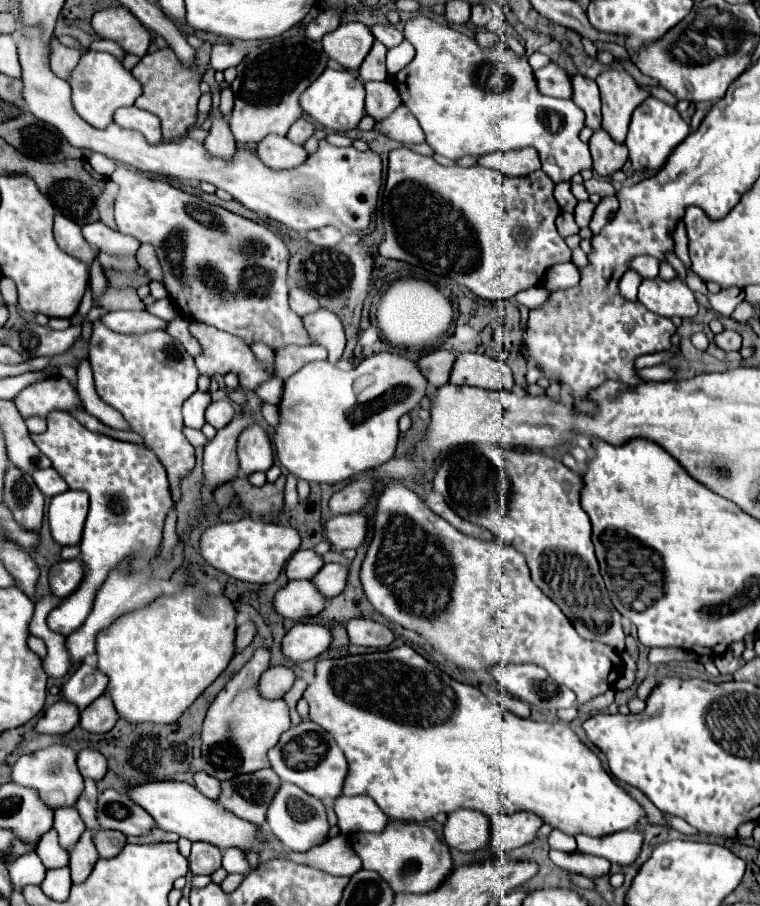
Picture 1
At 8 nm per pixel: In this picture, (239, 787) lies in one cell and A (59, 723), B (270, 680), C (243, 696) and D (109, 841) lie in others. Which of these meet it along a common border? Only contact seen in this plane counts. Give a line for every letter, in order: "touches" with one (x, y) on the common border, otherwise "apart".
A: apart
B: apart
C: touches (244, 773)
D: apart

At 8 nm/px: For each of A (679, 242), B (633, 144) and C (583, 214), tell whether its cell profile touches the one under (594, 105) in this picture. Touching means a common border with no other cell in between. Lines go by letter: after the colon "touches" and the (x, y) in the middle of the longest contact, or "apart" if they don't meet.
A: apart
B: apart
C: apart

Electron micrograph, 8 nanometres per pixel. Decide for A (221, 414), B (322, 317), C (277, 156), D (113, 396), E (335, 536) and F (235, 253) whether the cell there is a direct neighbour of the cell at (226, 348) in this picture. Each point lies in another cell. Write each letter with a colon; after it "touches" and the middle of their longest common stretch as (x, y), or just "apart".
A: apart
B: apart
C: apart
D: touches (196, 367)
E: apart
F: touches (223, 330)

